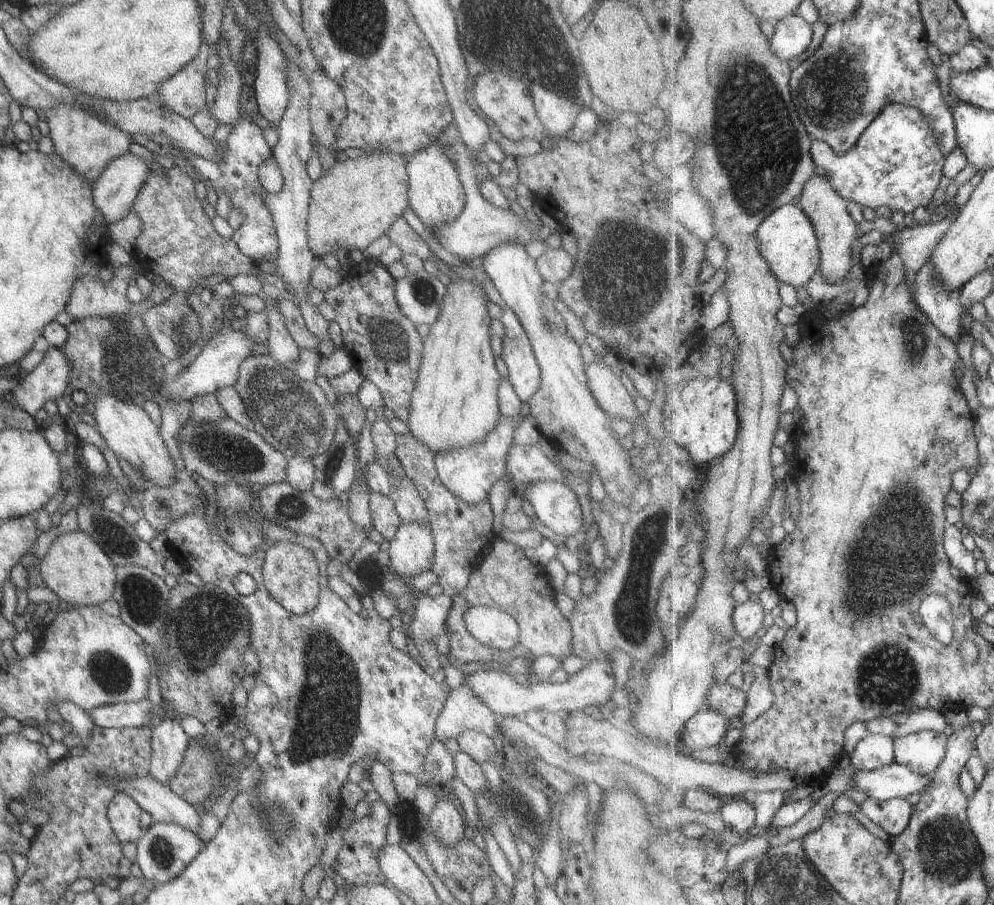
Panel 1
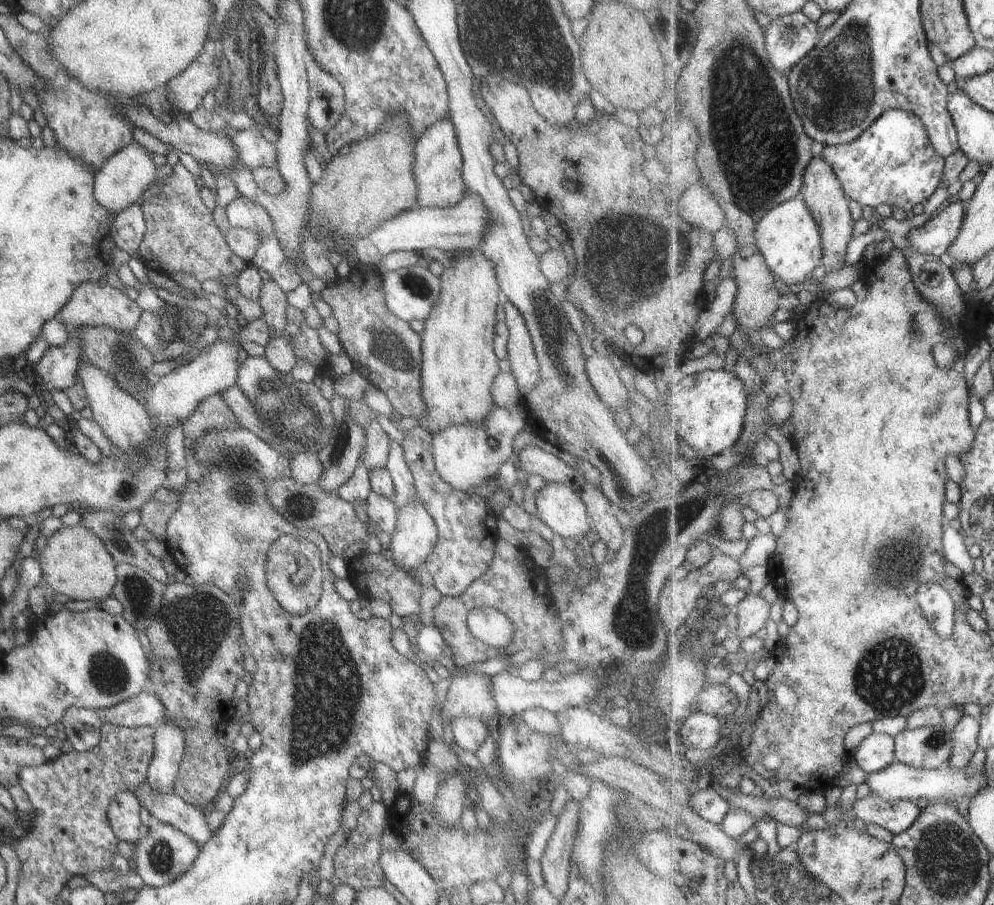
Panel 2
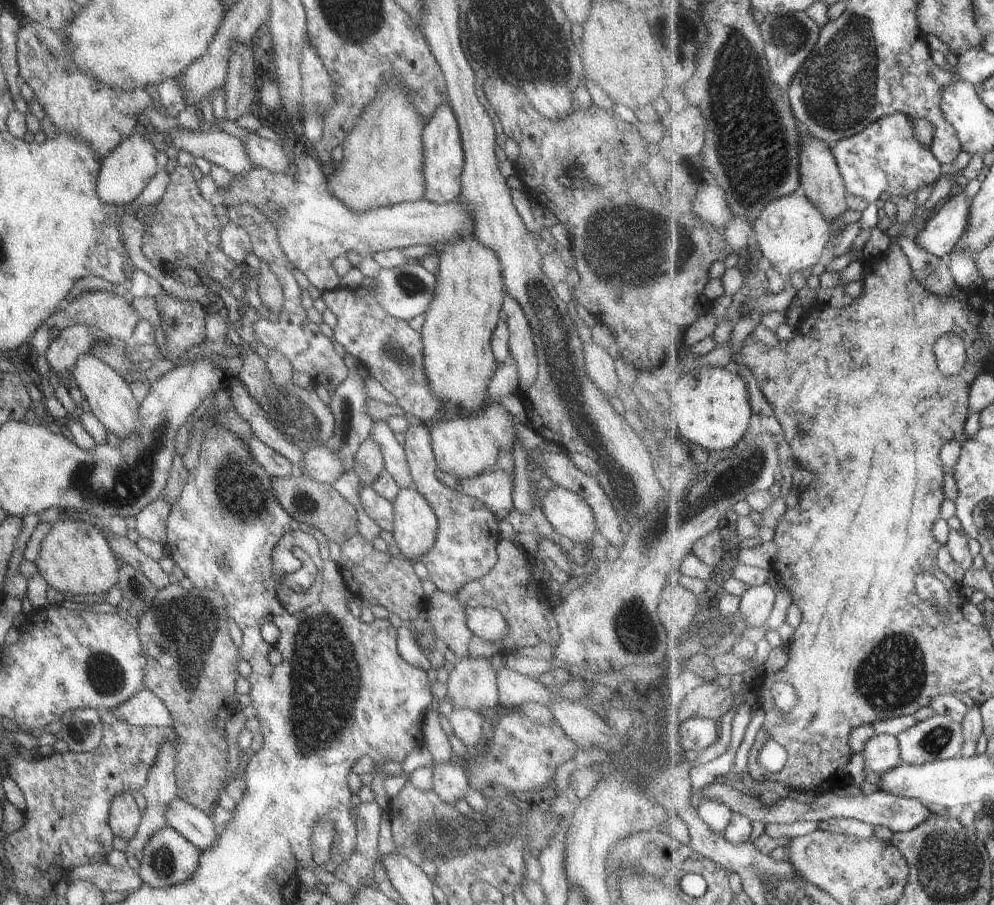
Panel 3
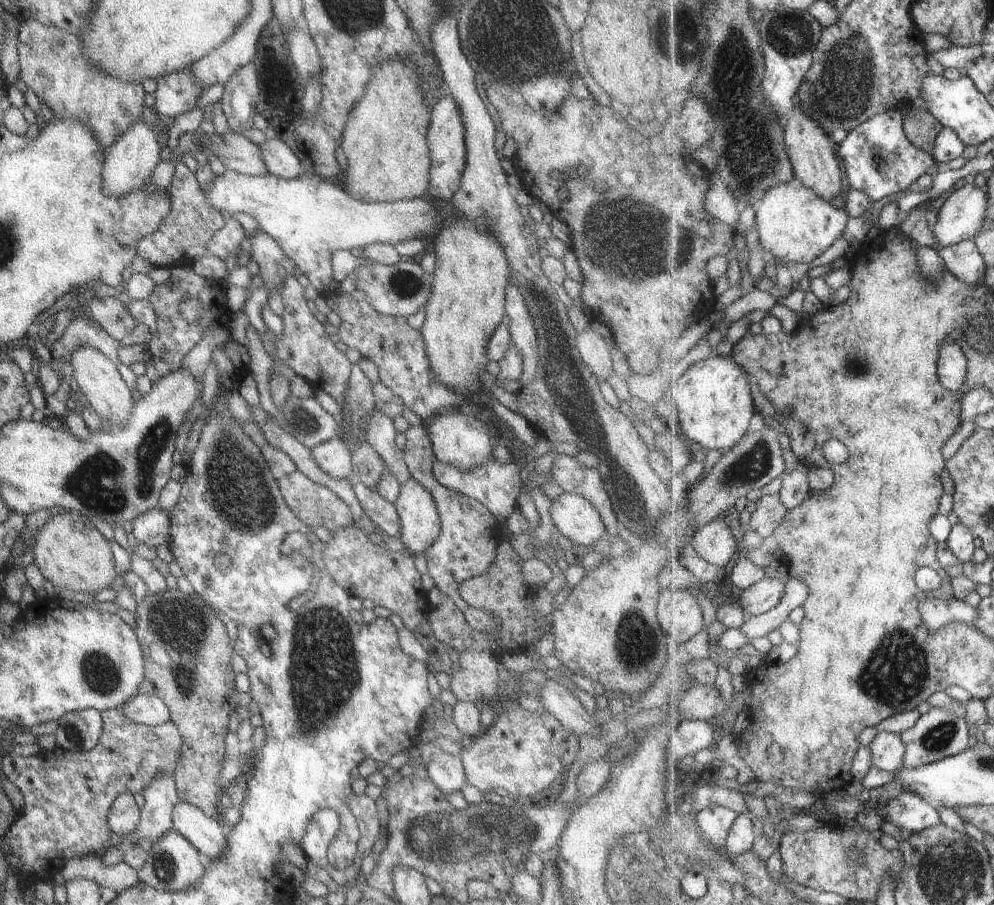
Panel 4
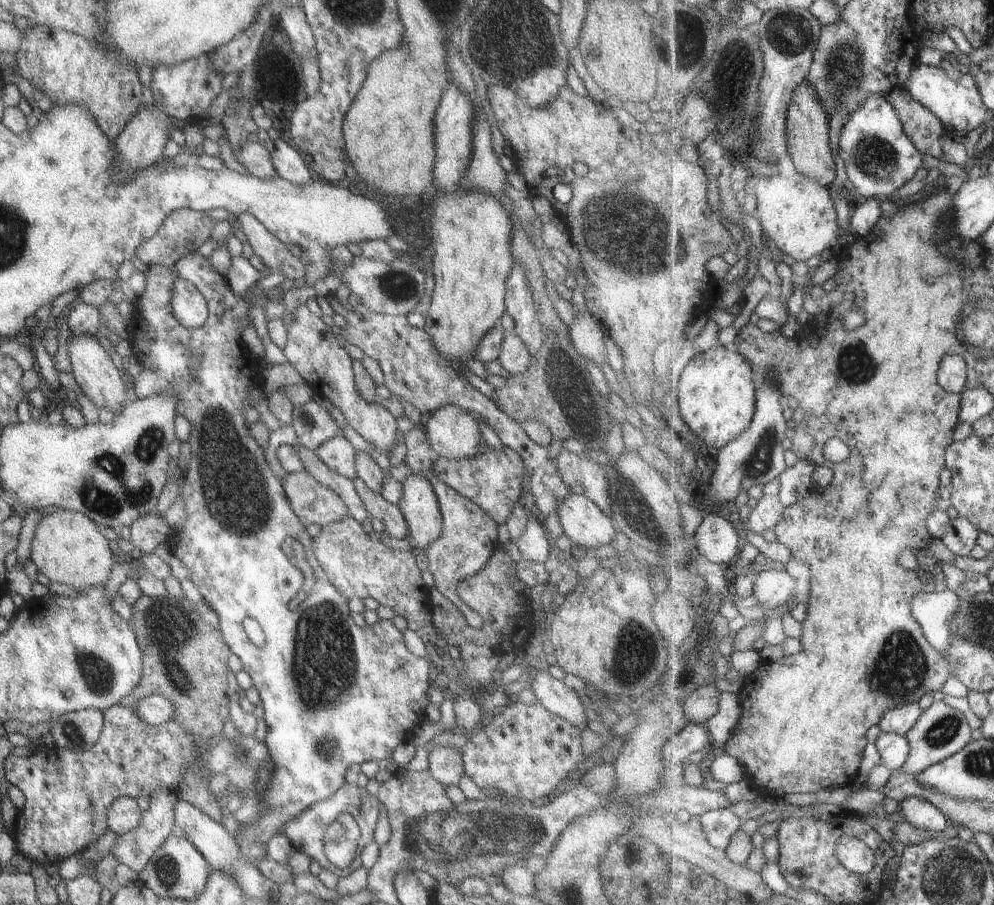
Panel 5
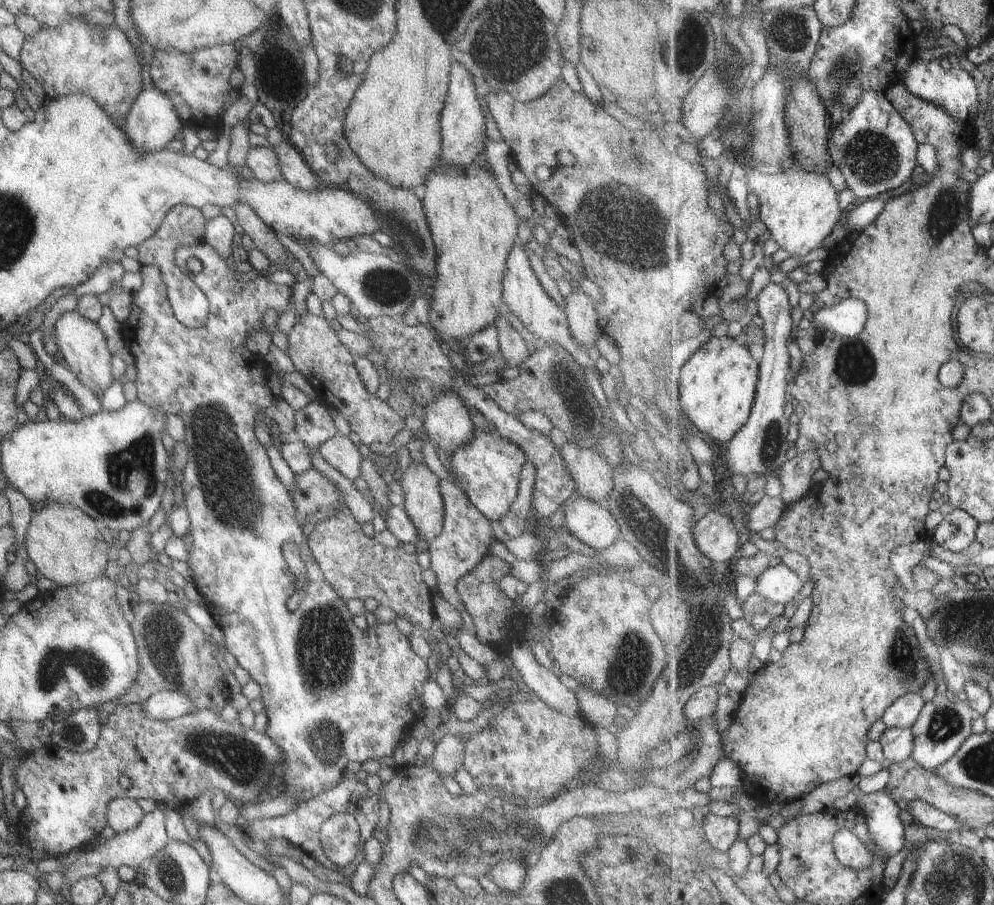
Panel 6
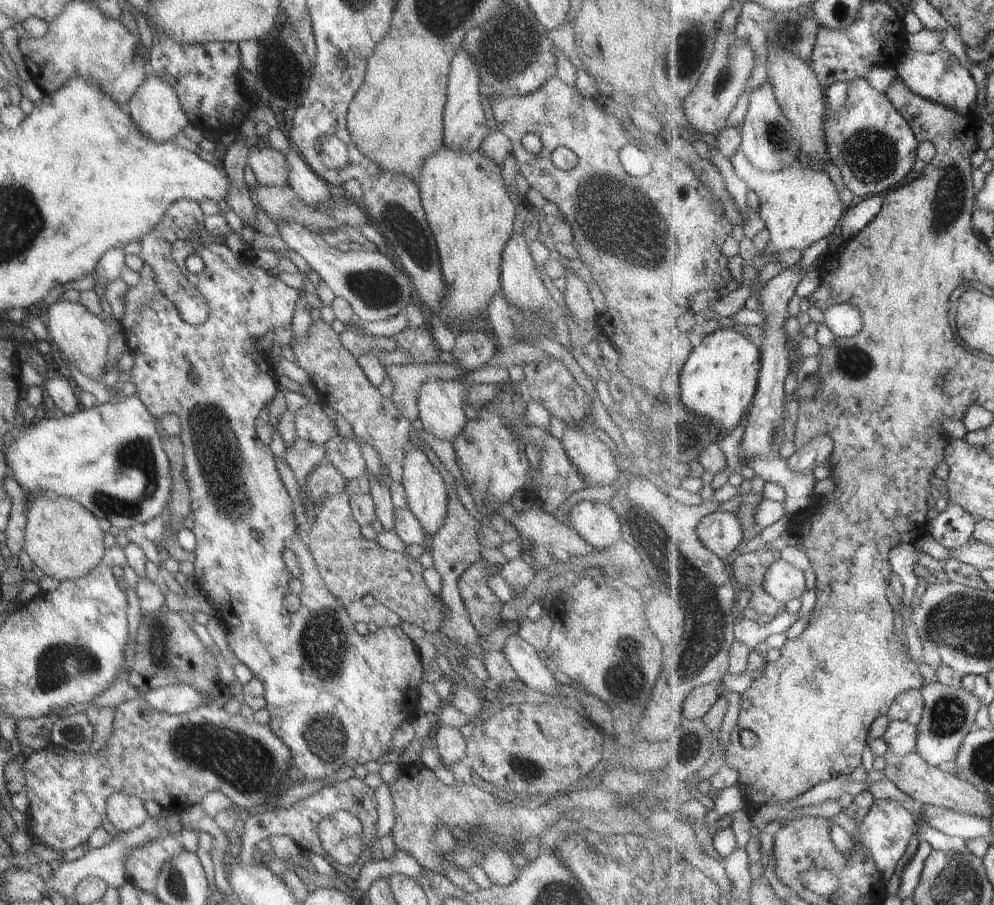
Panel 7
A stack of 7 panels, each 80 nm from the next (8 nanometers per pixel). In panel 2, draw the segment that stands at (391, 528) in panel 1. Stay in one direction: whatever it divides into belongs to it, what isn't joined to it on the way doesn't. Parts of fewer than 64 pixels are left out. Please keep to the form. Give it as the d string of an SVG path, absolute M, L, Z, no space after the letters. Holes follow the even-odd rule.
M371 490L367 493L363 504L369 526L374 530L382 530L390 536L395 528L397 506Z

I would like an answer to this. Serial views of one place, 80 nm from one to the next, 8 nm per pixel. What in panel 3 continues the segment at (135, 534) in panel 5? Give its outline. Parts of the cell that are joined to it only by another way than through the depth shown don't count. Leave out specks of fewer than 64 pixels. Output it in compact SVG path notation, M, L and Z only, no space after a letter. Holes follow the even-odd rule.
M161 495L145 505L135 517L135 530L139 538L147 538L153 542L166 542L165 521L170 513L169 504Z

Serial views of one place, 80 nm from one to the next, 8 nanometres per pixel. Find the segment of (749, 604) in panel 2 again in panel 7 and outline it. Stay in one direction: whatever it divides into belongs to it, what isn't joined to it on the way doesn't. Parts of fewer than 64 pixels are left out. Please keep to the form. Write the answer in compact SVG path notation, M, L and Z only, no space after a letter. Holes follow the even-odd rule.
M781 558L765 570L763 590L782 603L799 599L807 590L805 574L799 567Z

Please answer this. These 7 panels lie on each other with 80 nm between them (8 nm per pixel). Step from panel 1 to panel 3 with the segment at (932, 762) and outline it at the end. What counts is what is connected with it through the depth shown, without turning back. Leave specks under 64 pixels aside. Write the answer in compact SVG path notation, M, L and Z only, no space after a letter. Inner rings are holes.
M941 714L904 730L898 739L902 763L912 765L957 759L964 743L962 723Z

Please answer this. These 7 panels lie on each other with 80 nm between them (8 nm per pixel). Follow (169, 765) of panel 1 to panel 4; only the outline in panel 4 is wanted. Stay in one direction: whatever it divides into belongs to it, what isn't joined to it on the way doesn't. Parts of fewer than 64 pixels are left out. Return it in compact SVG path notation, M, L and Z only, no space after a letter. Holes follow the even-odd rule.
M161 773L154 776L151 783L147 783L140 792L144 798L143 808L140 809L140 817L135 828L122 836L118 849L122 852L122 861L130 867L138 869L145 861L151 845L165 832L172 827L171 811L172 806L178 801L176 786L171 773Z

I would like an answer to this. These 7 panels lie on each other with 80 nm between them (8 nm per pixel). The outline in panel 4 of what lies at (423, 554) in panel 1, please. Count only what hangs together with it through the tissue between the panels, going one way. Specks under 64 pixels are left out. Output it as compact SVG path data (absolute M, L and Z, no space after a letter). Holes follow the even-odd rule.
M409 476L400 485L397 498L392 503L399 525L396 537L407 552L422 554L440 529L438 514L429 493Z

